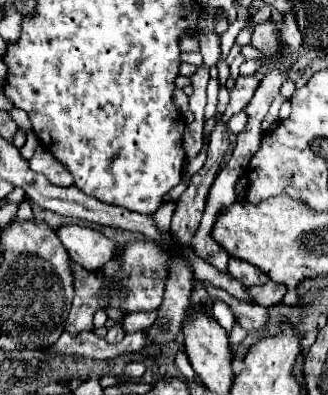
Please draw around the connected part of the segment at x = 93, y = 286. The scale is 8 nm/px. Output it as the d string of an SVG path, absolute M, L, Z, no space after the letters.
M152 240L128 244L120 254L122 254L120 262L110 260L102 268L102 274L86 272L82 266L74 264L76 296L74 296L74 308L66 320L66 332L70 332L72 336L80 334L82 330L92 330L92 316L98 308L118 308L138 312L138 310L156 310L162 304L164 284L170 268L170 254L158 248L158 244Z

